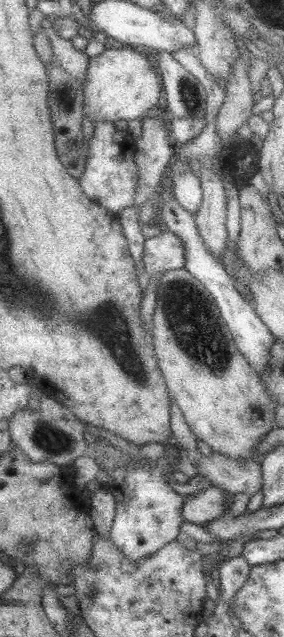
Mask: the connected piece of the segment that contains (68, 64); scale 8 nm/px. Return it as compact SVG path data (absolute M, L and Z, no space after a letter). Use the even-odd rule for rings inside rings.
M45 17L41 22L41 28L46 32L53 57L58 61L59 66L72 79L78 81L78 84L82 87L84 75L86 75L86 65L88 65L88 56L84 52L76 50L70 40L56 36L51 18Z

